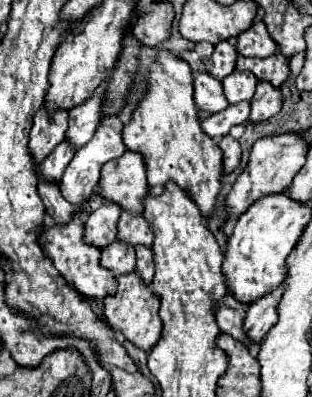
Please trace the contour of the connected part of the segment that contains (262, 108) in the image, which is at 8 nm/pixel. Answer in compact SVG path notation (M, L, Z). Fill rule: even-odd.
M260 80L256 94L252 98L252 112L250 112L250 122L264 122L272 118L274 114L280 112L282 106L282 92L280 88L272 86L270 82Z

